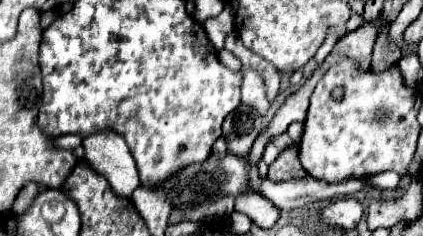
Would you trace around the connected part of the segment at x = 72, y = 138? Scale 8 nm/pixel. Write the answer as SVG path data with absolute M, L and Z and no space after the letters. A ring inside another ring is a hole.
M63 135L63 137L55 139L55 145L63 147L63 149L75 149L81 145L81 137L79 135Z

